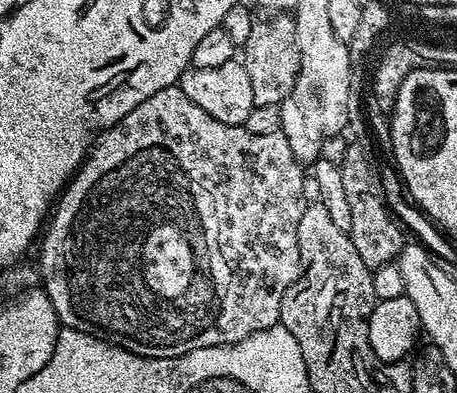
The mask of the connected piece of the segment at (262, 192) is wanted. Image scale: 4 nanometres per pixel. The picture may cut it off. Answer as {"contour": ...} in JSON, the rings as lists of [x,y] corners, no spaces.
{"contour":[[[177,85],[156,91],[152,99],[144,99],[140,107],[128,111],[120,123],[97,138],[82,168],[70,178],[70,184],[57,198],[56,208],[40,241],[42,254],[38,257],[38,265],[42,268],[41,288],[48,299],[52,299],[59,322],[67,329],[84,331],[99,339],[108,335],[113,344],[141,357],[179,357],[200,347],[235,345],[256,331],[279,324],[280,303],[302,271],[298,228],[308,204],[308,177],[302,174],[302,169],[303,162],[292,155],[292,147],[288,147],[288,139],[281,131],[253,134],[245,125],[220,123],[220,119],[212,119],[208,111],[196,107],[196,103],[192,103]]]}

